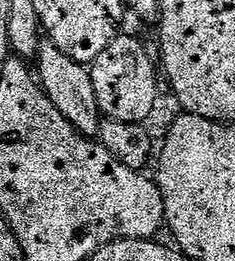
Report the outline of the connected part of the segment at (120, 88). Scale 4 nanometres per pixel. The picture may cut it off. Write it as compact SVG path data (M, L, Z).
M120 34L113 42L109 42L109 46L105 46L105 50L101 50L101 54L97 54L89 67L93 78L93 94L97 94L97 106L106 119L134 124L150 121L155 99L159 96L160 77L157 75L156 61L155 64L151 61L141 41Z

